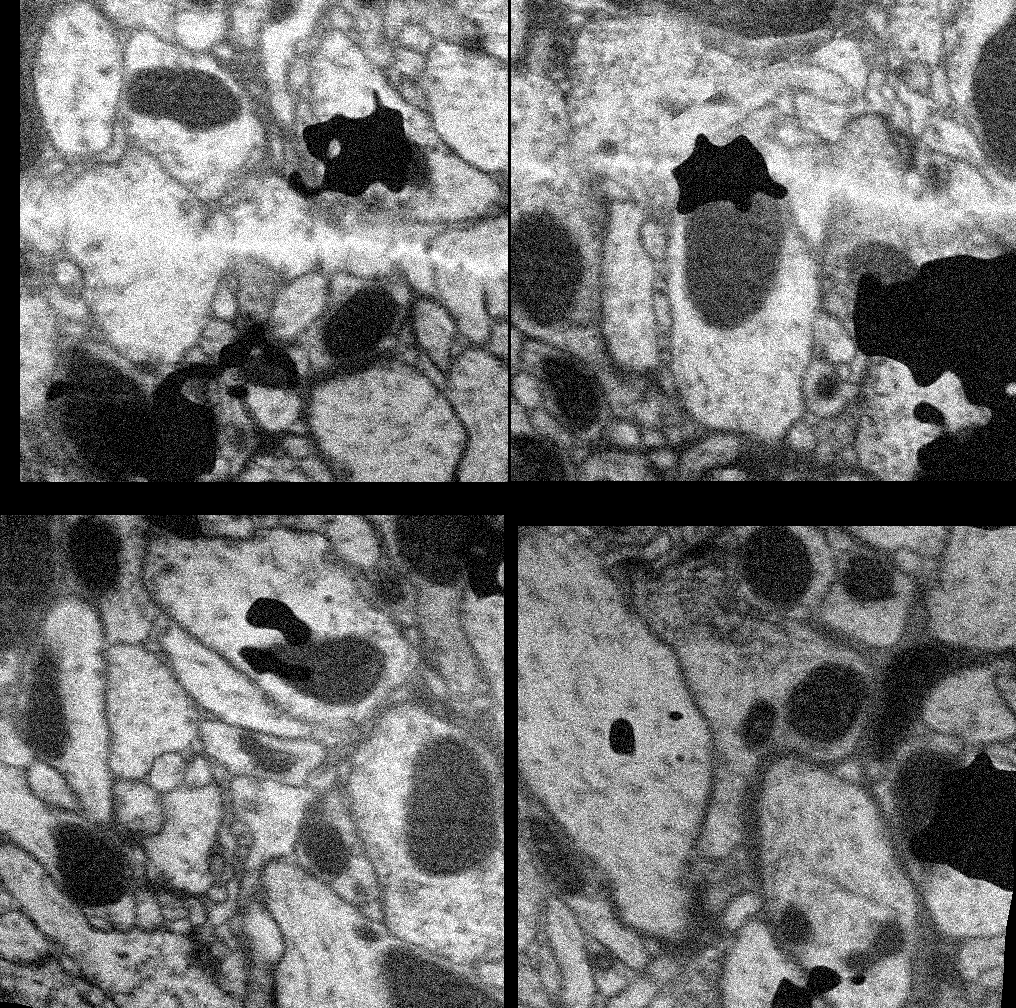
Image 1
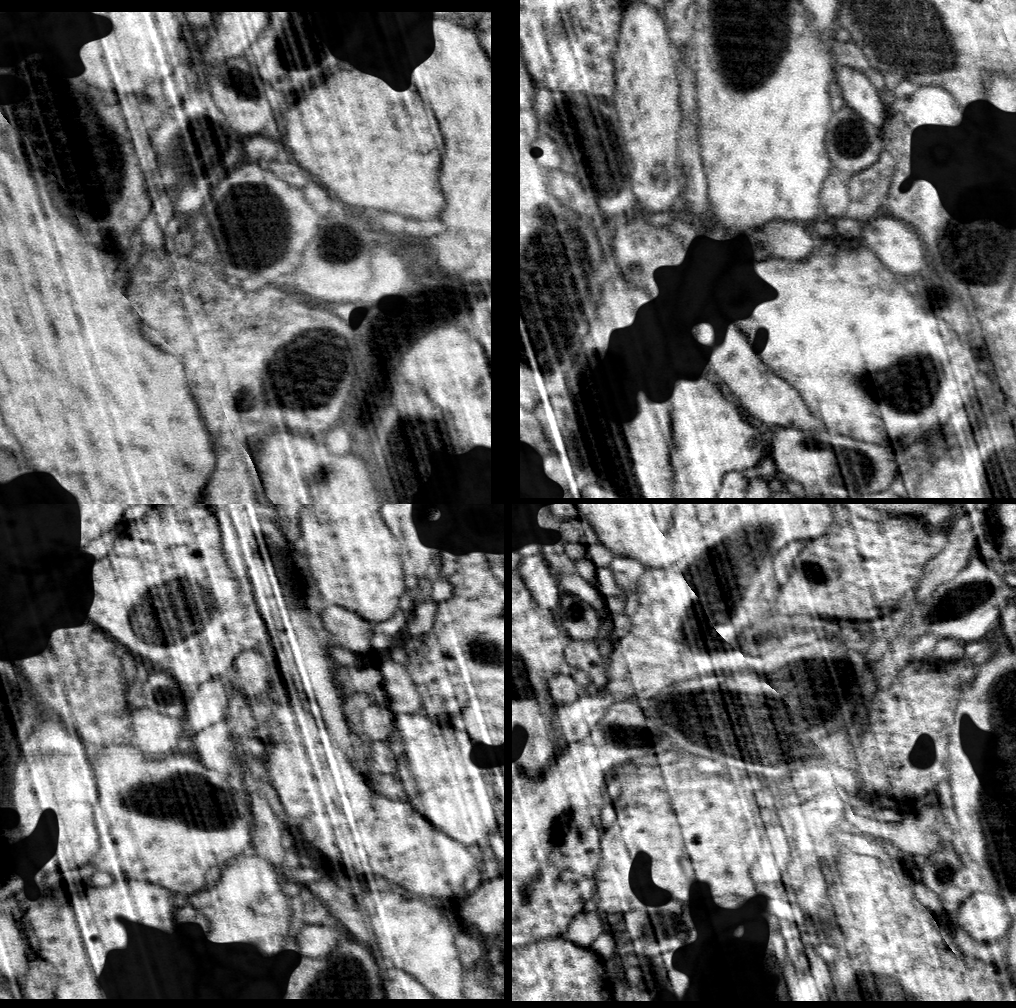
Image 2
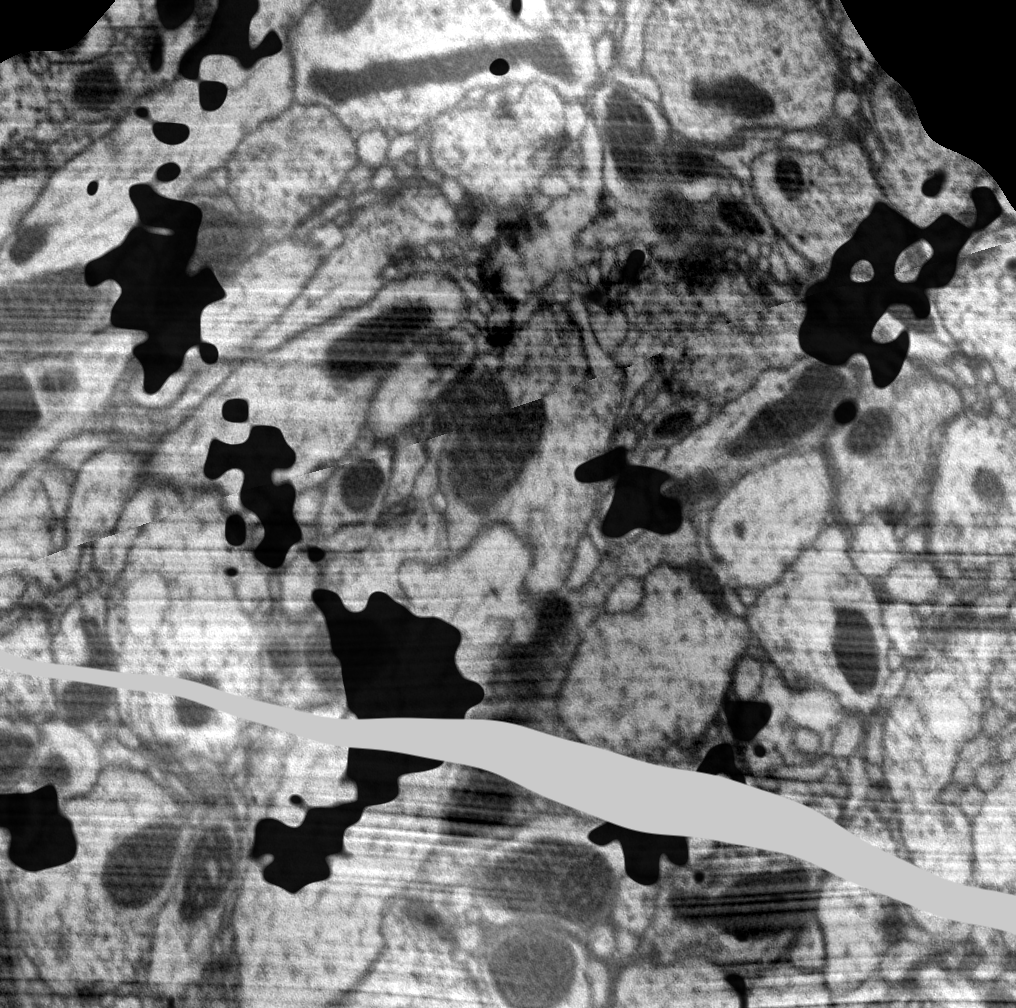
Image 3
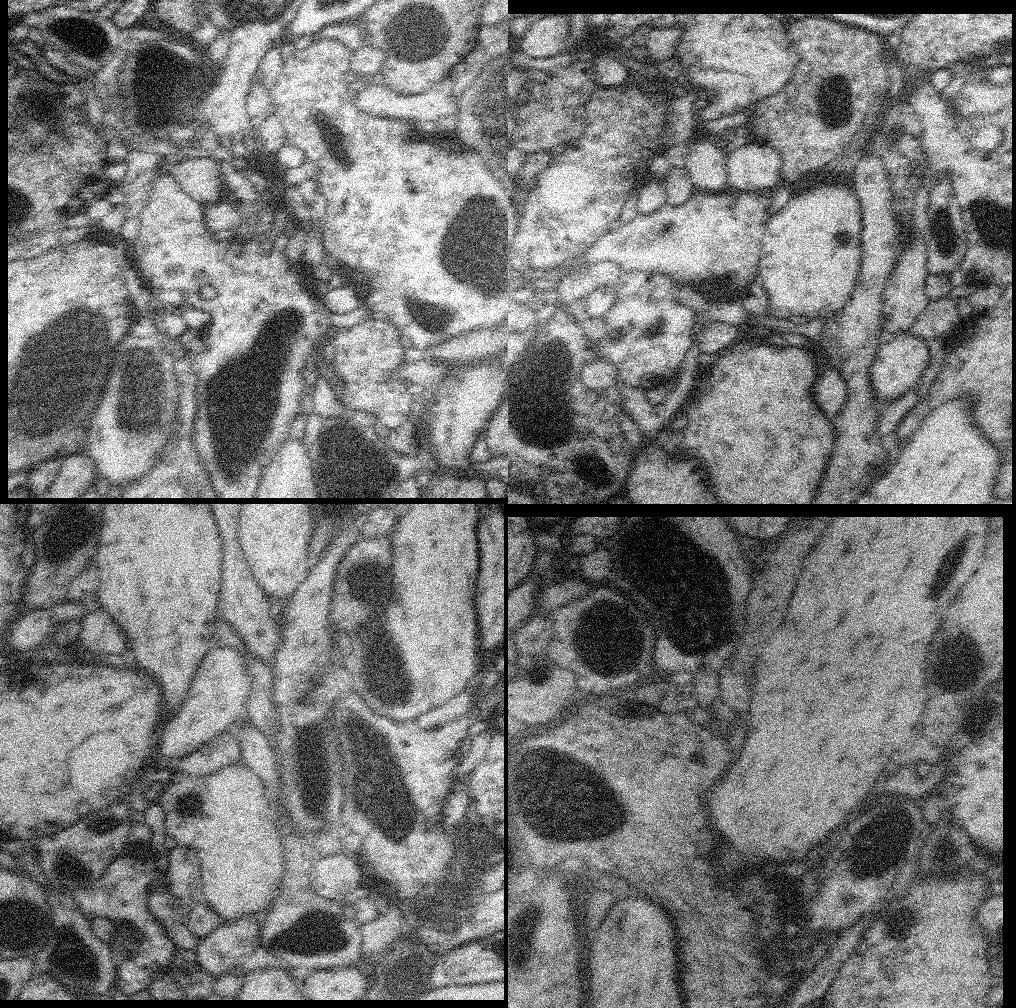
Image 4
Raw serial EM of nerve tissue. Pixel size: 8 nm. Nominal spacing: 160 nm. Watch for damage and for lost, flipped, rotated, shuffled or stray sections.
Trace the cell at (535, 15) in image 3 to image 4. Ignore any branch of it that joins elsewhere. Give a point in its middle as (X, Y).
(437, 103)

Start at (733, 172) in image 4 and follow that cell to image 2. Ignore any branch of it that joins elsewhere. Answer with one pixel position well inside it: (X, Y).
(157, 735)

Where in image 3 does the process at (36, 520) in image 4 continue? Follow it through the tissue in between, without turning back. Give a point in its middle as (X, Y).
(409, 458)

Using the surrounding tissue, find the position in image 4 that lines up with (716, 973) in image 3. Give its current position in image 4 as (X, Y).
(512, 483)

